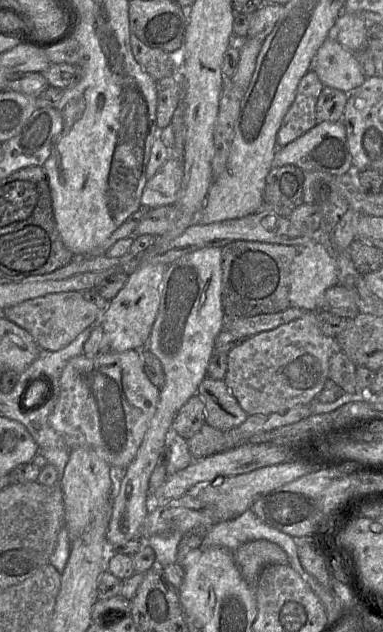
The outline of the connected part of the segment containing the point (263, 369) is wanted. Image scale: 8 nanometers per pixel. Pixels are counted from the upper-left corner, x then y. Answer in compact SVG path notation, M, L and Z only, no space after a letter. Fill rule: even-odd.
M308 311L301 318L242 339L227 353L224 382L248 415L281 412L297 405L308 405L323 390L329 377L330 357L340 350L335 337L324 335L317 326L317 311Z

